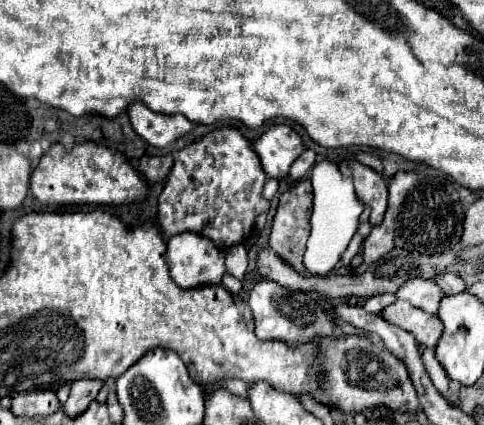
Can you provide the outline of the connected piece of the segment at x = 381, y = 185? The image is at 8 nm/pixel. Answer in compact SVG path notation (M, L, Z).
M344 161L342 165L342 173L346 177L354 177L354 185L356 185L356 193L358 197L372 207L372 215L370 215L370 223L372 225L380 225L384 219L384 211L388 205L388 181L384 179L382 173L362 165L362 163L354 163L354 161Z

